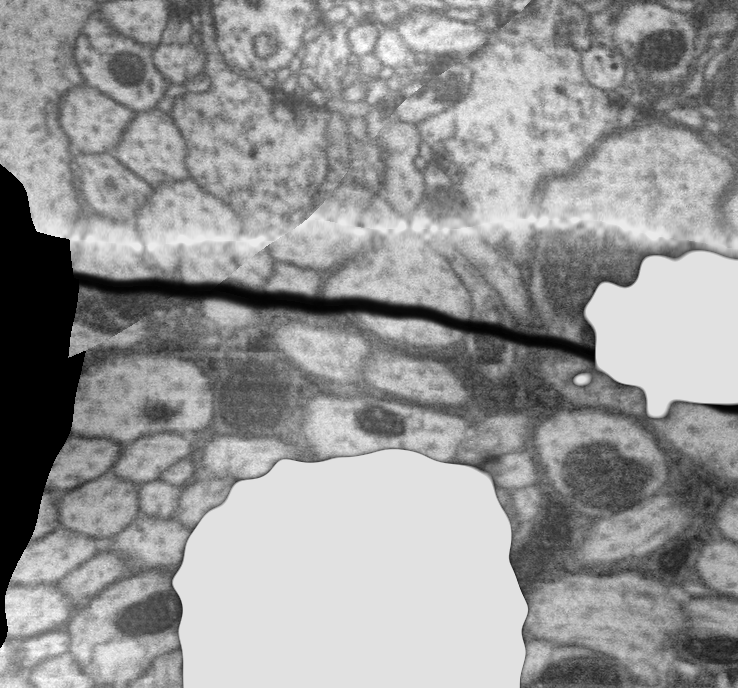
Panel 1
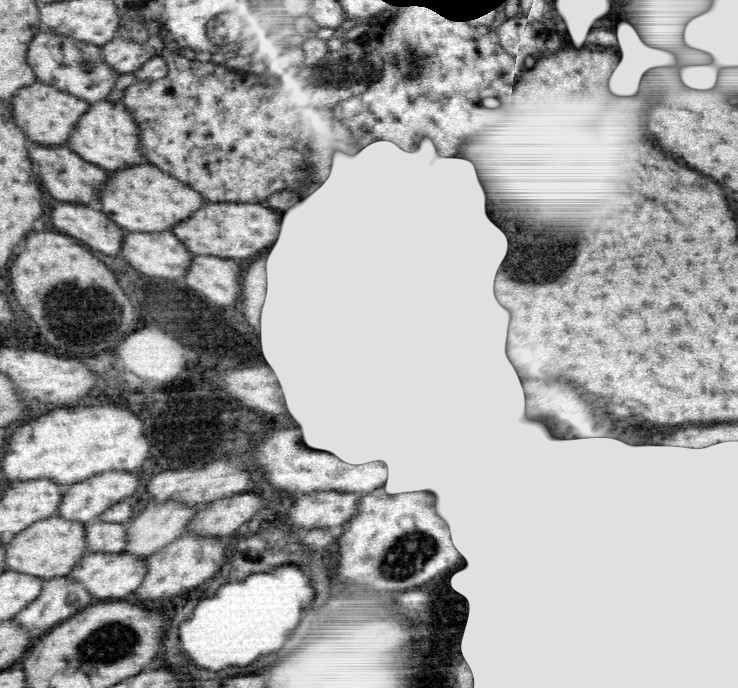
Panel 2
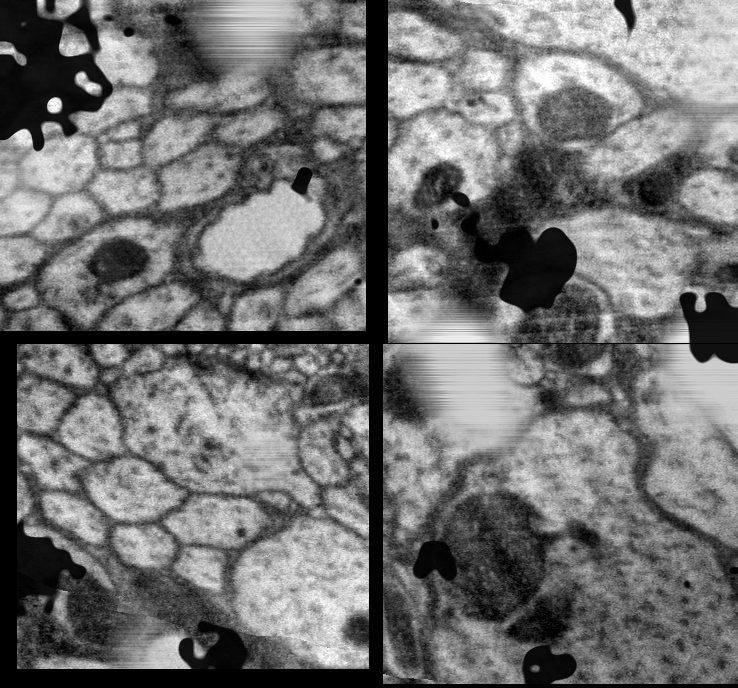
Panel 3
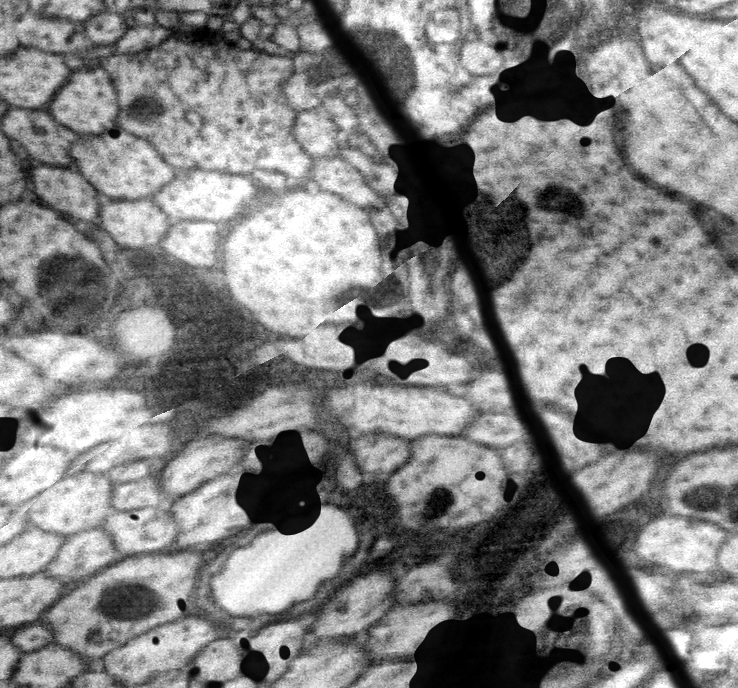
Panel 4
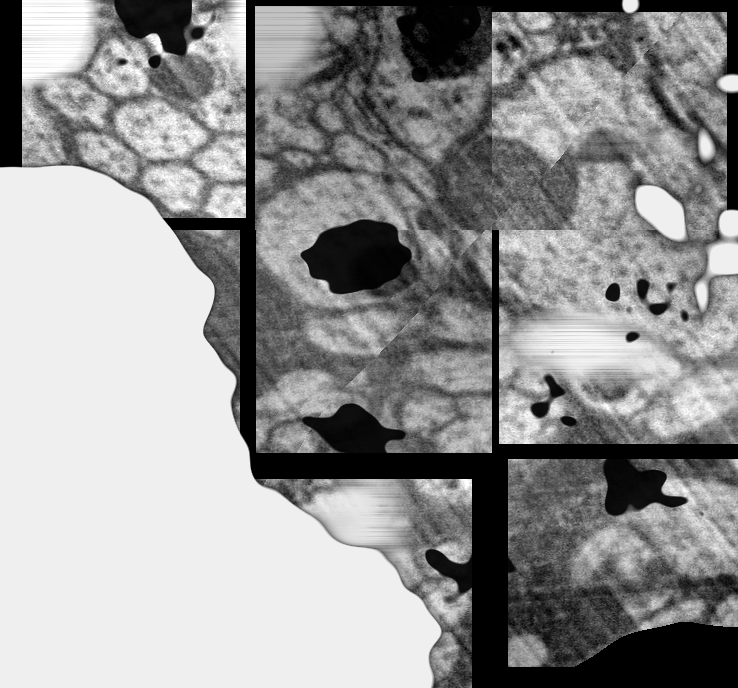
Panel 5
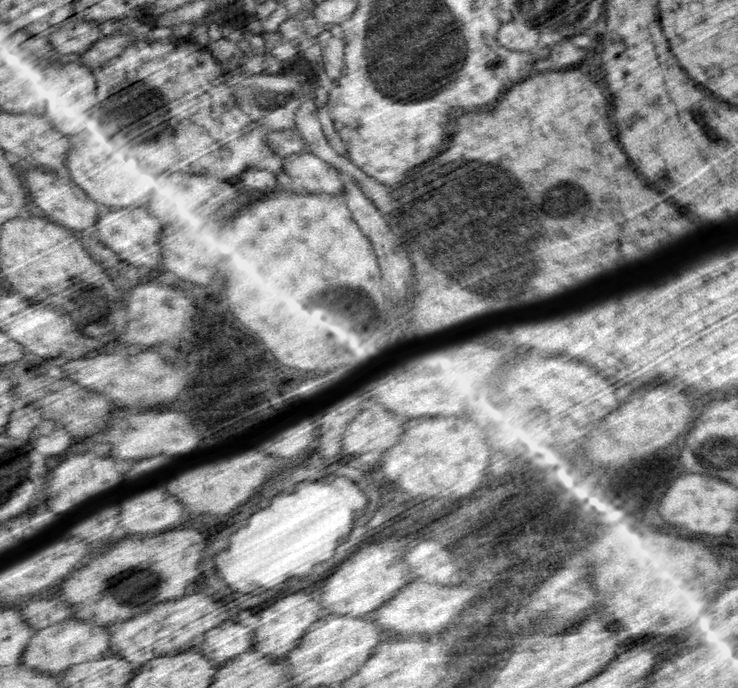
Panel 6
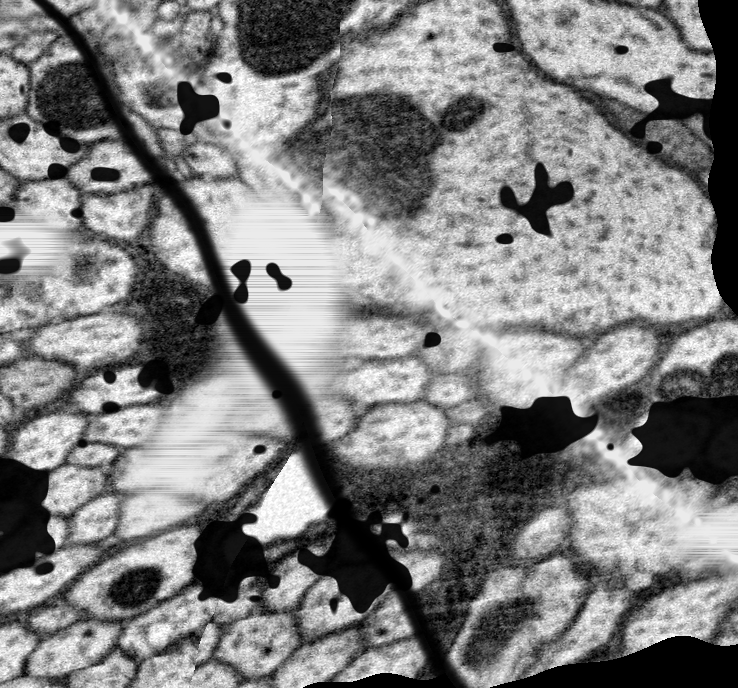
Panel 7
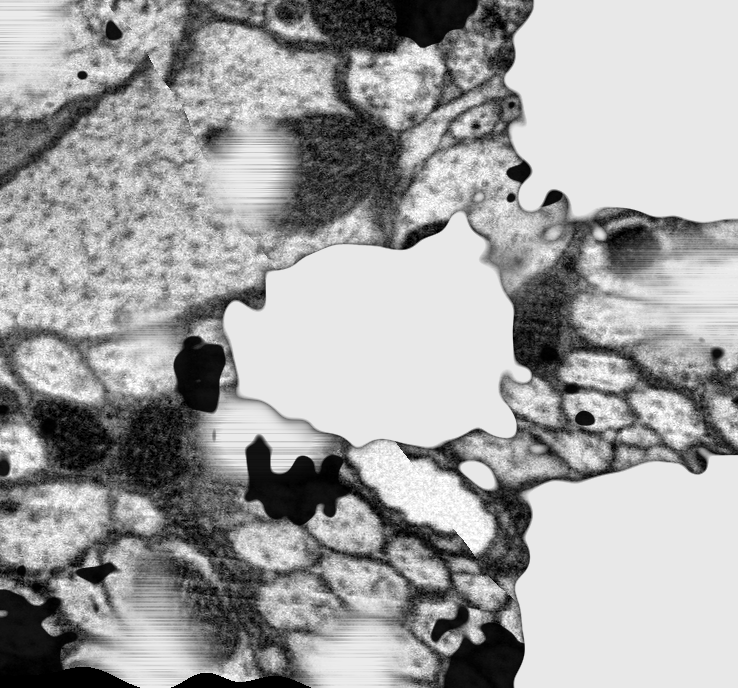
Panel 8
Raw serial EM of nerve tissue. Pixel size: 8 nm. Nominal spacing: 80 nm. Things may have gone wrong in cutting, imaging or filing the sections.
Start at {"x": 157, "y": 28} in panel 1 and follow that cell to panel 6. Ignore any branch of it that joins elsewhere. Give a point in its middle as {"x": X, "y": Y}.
{"x": 42, "y": 1}

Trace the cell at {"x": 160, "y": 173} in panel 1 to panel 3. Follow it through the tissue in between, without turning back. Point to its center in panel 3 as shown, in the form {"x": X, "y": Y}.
{"x": 94, "y": 428}

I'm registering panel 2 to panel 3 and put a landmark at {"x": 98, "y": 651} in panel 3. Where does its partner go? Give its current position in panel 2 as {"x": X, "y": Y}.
{"x": 71, "y": 349}

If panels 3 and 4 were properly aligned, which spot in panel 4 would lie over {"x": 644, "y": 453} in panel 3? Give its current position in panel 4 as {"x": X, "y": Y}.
{"x": 634, "y": 122}

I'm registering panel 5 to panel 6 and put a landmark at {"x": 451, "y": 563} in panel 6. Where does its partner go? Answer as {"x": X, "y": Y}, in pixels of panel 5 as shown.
{"x": 518, "y": 512}

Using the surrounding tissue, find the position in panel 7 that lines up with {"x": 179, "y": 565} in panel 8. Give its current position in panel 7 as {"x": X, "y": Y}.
{"x": 511, "y": 580}

